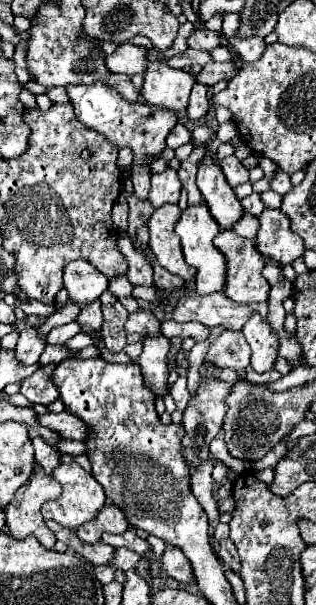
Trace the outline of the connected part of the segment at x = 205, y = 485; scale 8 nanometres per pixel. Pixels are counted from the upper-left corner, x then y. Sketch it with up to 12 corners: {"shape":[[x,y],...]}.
{"shape":[[215,460],[201,462],[191,474],[191,488],[209,516],[209,536],[219,524],[211,470]]}

